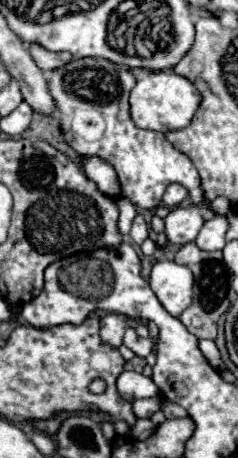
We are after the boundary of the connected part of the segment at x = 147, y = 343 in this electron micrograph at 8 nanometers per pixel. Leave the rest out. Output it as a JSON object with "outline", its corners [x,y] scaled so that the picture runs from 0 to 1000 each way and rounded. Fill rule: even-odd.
{"outline":[[[538,716],[521,729],[521,755],[538,755],[580,782],[613,782],[647,764],[647,747],[630,738],[588,738],[563,716]]]}

